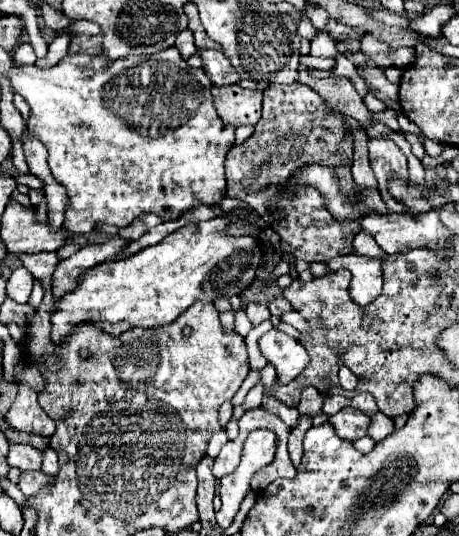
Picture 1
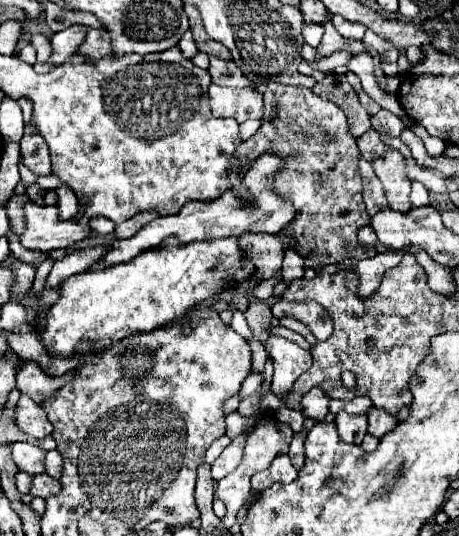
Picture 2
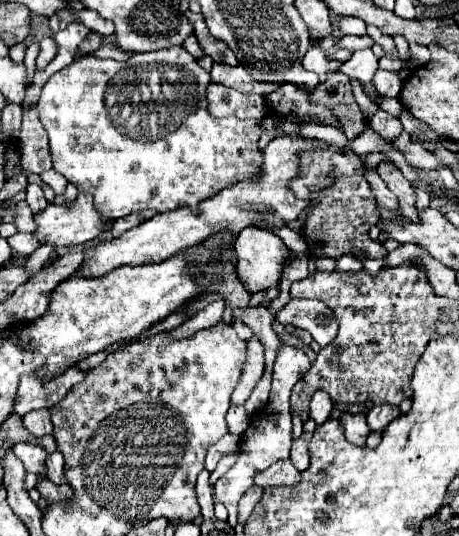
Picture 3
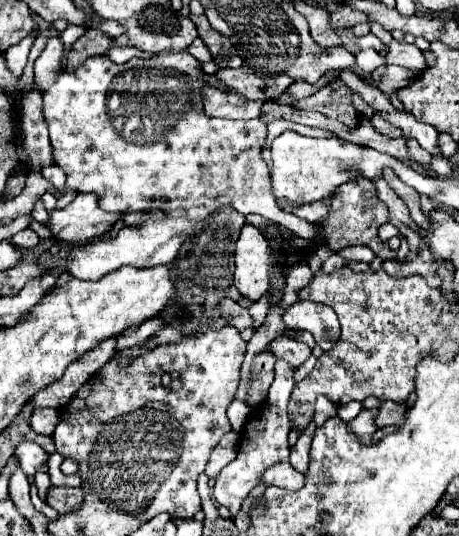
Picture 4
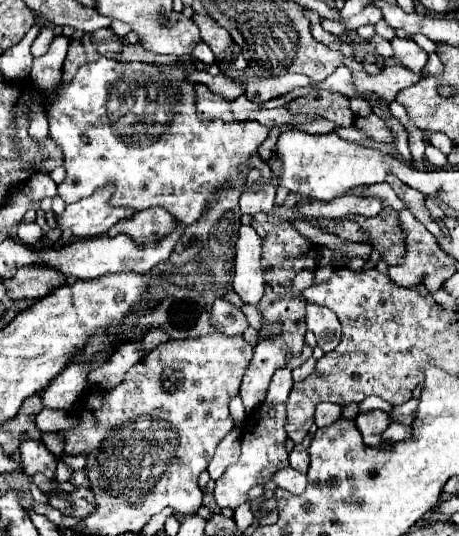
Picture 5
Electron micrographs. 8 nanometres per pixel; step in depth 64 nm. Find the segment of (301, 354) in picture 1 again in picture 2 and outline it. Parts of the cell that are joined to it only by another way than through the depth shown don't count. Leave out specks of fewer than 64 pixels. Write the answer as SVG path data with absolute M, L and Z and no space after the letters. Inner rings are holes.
M270 336L266 350L270 352L270 356L274 360L272 394L286 400L296 378L312 366L312 356L310 356L310 352L302 350L294 342L280 338L280 336Z

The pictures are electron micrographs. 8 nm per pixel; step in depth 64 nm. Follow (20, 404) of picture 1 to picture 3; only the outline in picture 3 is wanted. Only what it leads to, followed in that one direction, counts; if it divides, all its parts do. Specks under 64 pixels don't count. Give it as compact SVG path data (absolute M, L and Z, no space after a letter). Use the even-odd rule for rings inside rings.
M32 410L22 418L24 426L34 434L34 436L44 436L52 434L52 420L50 420L50 410Z

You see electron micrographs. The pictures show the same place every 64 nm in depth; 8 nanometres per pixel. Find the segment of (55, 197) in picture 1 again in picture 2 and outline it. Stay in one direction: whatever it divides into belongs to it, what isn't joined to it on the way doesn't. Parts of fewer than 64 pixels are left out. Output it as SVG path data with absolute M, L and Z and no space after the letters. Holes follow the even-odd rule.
M66 184L58 188L58 210L60 210L60 218L64 218L64 212L78 210L78 198L74 196L74 192Z

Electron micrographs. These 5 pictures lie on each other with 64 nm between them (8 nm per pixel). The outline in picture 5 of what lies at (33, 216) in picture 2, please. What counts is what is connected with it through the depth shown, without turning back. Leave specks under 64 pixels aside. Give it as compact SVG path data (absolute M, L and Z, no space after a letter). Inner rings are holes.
M112 182L96 190L92 196L68 204L58 224L62 230L70 228L78 238L94 238L108 232L118 220L128 220L136 214L134 208L110 206L114 194Z

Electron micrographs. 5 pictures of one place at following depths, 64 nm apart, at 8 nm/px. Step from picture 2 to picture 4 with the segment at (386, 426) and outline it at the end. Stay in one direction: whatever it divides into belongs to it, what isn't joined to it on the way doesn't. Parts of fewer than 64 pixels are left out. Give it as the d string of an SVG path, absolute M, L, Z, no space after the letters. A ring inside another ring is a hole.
M384 402L382 408L380 408L380 414L376 418L376 426L382 428L382 426L400 426L404 416L406 416L406 406L404 404L396 404L396 402Z

